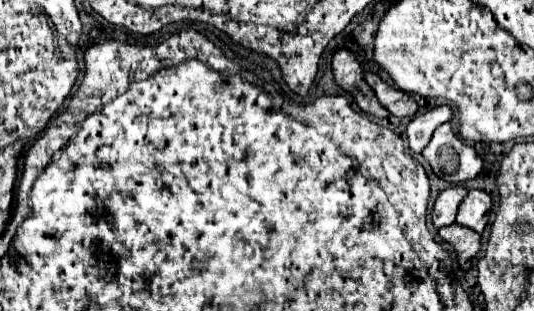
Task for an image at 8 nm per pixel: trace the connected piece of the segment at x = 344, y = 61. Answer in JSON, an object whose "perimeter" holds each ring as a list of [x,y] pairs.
{"perimeter":[[[349,50],[335,52],[331,66],[333,66],[335,84],[339,84],[345,92],[349,92],[363,112],[377,116],[377,118],[389,116],[389,112],[379,104],[379,100],[375,98],[375,94],[363,80],[363,70]]]}

